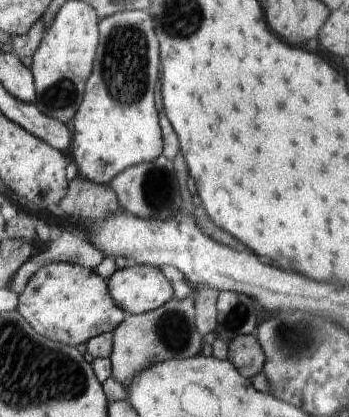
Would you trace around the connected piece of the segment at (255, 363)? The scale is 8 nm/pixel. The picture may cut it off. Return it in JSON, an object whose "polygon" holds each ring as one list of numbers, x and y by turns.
{"polygon":[[243,334,235,336,228,343,228,360,241,371,245,377,255,377,261,372,265,355,255,334]]}

